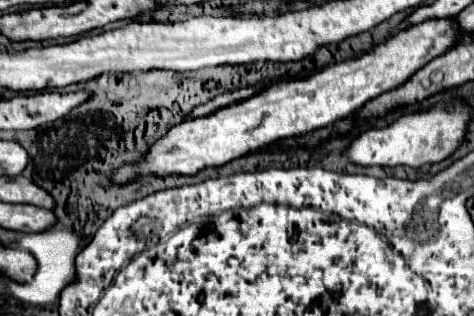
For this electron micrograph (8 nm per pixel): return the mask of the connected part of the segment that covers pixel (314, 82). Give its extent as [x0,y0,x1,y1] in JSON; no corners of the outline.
[110,19,456,185]

